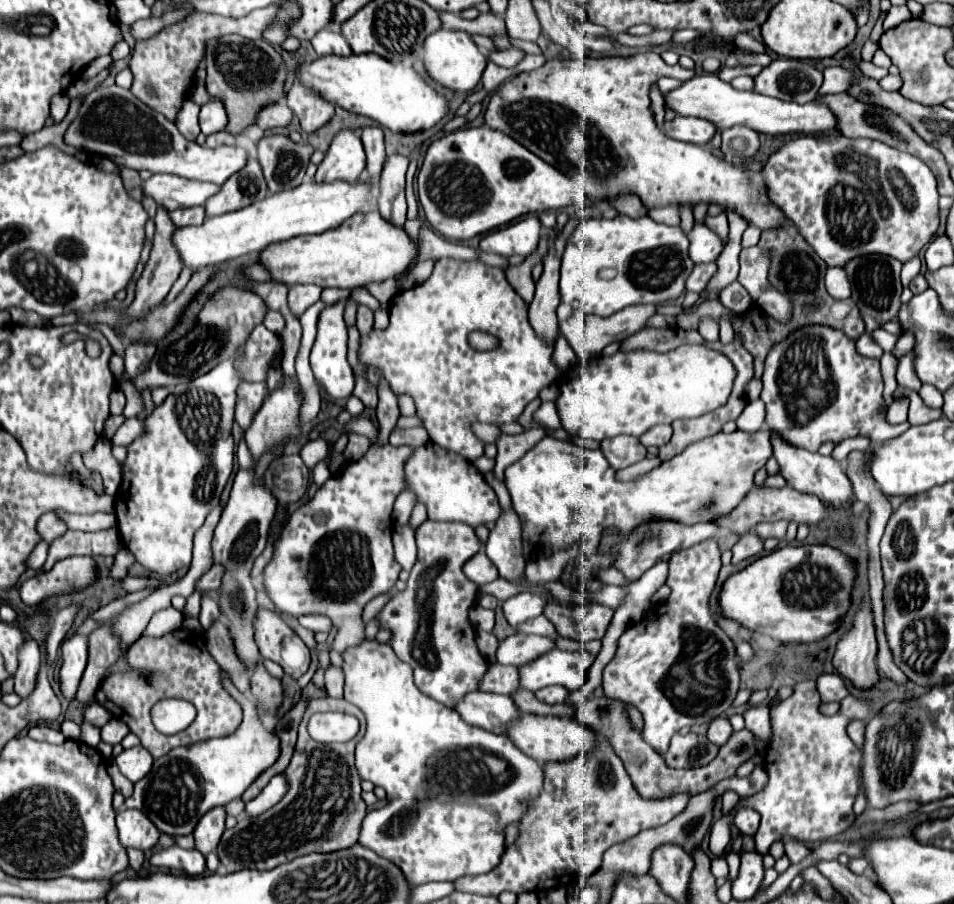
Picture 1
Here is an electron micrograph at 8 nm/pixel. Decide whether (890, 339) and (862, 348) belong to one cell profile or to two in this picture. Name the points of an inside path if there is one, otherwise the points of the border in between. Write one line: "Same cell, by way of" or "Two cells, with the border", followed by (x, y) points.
Two cells, with the border (870, 333), (871, 338), (873, 338), (873, 340), (879, 346), (881, 346), (884, 352)

